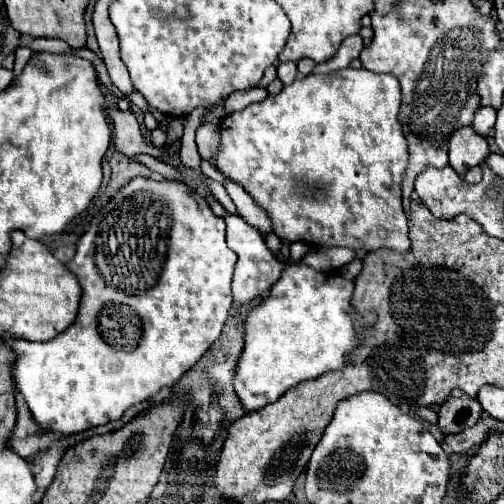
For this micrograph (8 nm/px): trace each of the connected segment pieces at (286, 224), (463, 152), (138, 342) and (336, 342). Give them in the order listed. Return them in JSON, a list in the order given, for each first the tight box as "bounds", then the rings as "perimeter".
[{"bounds":[216,68,410,252],"perimeter":[[[344,68],[336,72],[332,78],[330,76],[318,76],[310,74],[302,80],[292,82],[290,86],[284,86],[280,94],[268,96],[264,102],[256,102],[246,106],[240,112],[234,112],[226,116],[220,124],[222,128],[222,140],[220,140],[220,154],[216,154],[216,166],[222,170],[222,174],[236,184],[240,184],[256,202],[266,210],[266,214],[272,220],[272,232],[288,242],[306,242],[322,246],[322,248],[332,248],[332,246],[346,246],[352,250],[366,250],[374,252],[380,248],[392,248],[398,252],[406,252],[410,248],[408,240],[408,218],[402,208],[402,194],[400,194],[400,184],[404,178],[404,170],[408,166],[408,146],[406,138],[402,134],[402,126],[398,122],[398,110],[400,110],[400,84],[394,76],[388,74],[376,74],[370,70],[354,70],[354,68]]]},{"bounds":[450,126,490,176],"perimeter":[[[464,126],[456,130],[450,140],[450,166],[464,176],[464,172],[472,166],[478,166],[490,154],[490,146],[486,136],[478,134],[472,126]]]},{"bounds":[10,176,236,436],"perimeter":[[[138,176],[138,178],[130,180],[124,188],[120,188],[118,194],[94,218],[96,220],[90,222],[90,228],[76,244],[76,256],[70,262],[66,262],[66,268],[78,278],[78,282],[82,286],[80,308],[78,308],[78,316],[76,316],[74,324],[68,326],[64,332],[60,332],[56,338],[52,338],[48,342],[28,342],[28,340],[20,340],[20,338],[10,340],[10,348],[16,354],[14,378],[18,382],[18,390],[24,394],[24,400],[26,400],[34,420],[44,430],[60,432],[64,436],[84,432],[92,426],[108,424],[110,420],[118,420],[130,406],[152,398],[164,386],[172,386],[178,378],[182,378],[182,374],[190,366],[194,366],[200,360],[200,356],[212,346],[212,342],[218,340],[222,326],[226,322],[230,304],[232,304],[230,284],[232,284],[232,270],[236,264],[236,254],[226,246],[224,218],[218,218],[210,210],[210,206],[184,182],[174,182],[174,180],[156,182],[156,180]]]},{"bounds":[234,264,358,412],"perimeter":[[[290,264],[282,278],[270,288],[270,296],[252,308],[246,316],[244,348],[238,356],[234,370],[234,390],[248,412],[260,410],[276,402],[286,390],[300,382],[314,380],[326,372],[344,368],[344,356],[358,344],[354,332],[354,318],[350,316],[350,296],[354,282],[338,276],[336,272],[316,272],[306,264]]]}]

